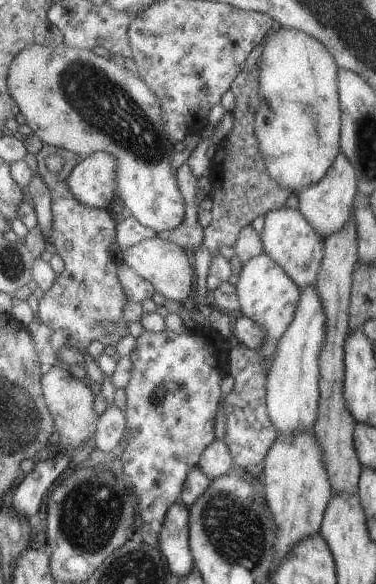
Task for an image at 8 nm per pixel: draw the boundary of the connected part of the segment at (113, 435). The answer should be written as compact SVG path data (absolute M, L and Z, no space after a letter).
M116 404L107 407L97 421L97 430L94 439L98 449L114 453L118 449L126 431L125 411L120 410Z

